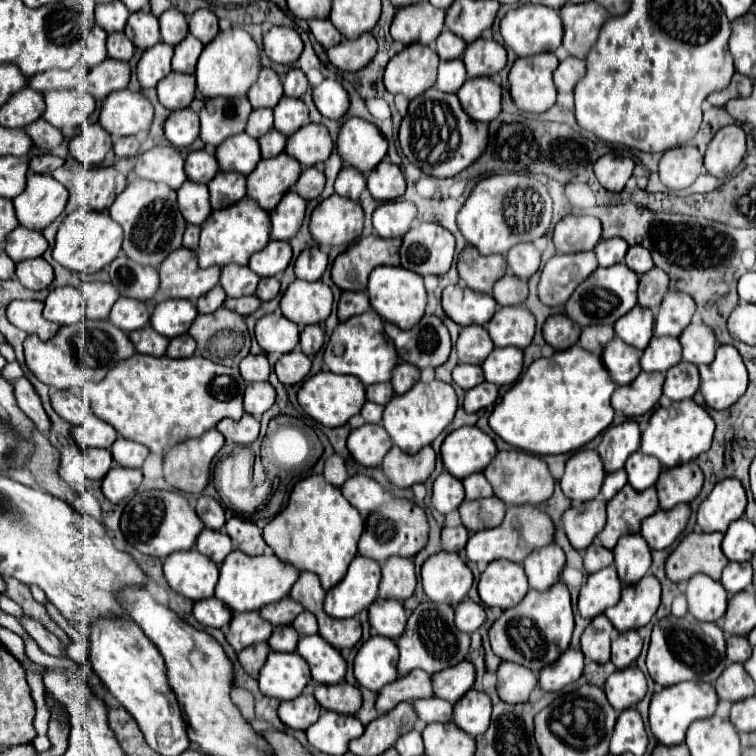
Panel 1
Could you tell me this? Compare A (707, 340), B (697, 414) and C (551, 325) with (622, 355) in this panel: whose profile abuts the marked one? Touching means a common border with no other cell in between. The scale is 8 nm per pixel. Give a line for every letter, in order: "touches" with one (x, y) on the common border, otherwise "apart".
A: apart
B: apart
C: apart

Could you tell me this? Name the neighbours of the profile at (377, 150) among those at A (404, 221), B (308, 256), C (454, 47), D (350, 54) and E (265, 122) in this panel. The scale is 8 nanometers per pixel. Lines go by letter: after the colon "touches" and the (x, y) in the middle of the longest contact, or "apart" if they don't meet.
A: apart
B: apart
C: apart
D: apart
E: apart

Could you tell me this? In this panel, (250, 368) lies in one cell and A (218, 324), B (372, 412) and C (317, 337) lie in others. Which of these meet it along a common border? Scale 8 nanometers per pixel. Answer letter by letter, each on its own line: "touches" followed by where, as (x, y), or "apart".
A: touches (242, 359)
B: apart
C: apart

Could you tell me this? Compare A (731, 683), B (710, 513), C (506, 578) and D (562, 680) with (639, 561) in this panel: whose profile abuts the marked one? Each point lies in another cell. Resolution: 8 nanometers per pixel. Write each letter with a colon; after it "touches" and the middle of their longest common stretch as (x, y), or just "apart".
A: apart
B: apart
C: apart
D: apart

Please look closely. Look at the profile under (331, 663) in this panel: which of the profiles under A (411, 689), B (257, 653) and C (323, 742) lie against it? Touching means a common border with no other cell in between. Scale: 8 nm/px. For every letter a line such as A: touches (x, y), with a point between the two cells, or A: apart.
A: apart
B: apart
C: apart

